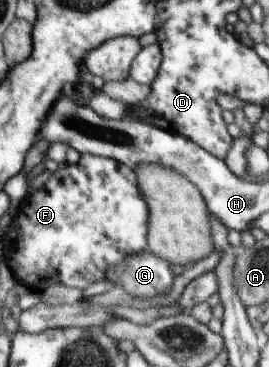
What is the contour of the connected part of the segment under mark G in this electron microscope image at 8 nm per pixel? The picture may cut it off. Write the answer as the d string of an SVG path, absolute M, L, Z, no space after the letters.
M145 250L124 259L110 271L107 278L137 299L153 299L171 291L176 276L172 267L167 261Z

